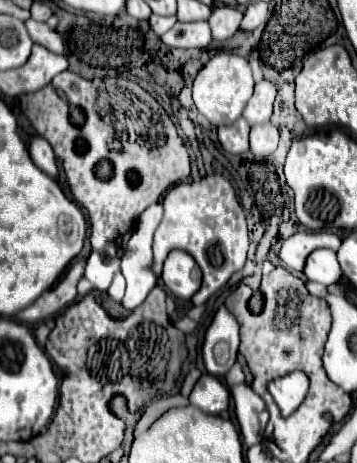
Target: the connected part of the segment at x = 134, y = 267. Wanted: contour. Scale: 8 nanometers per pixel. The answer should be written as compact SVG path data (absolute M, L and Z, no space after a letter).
M155 203L139 217L121 259L121 272L127 279L127 291L121 301L125 309L135 309L157 285L153 267L153 231L161 223L163 206Z

